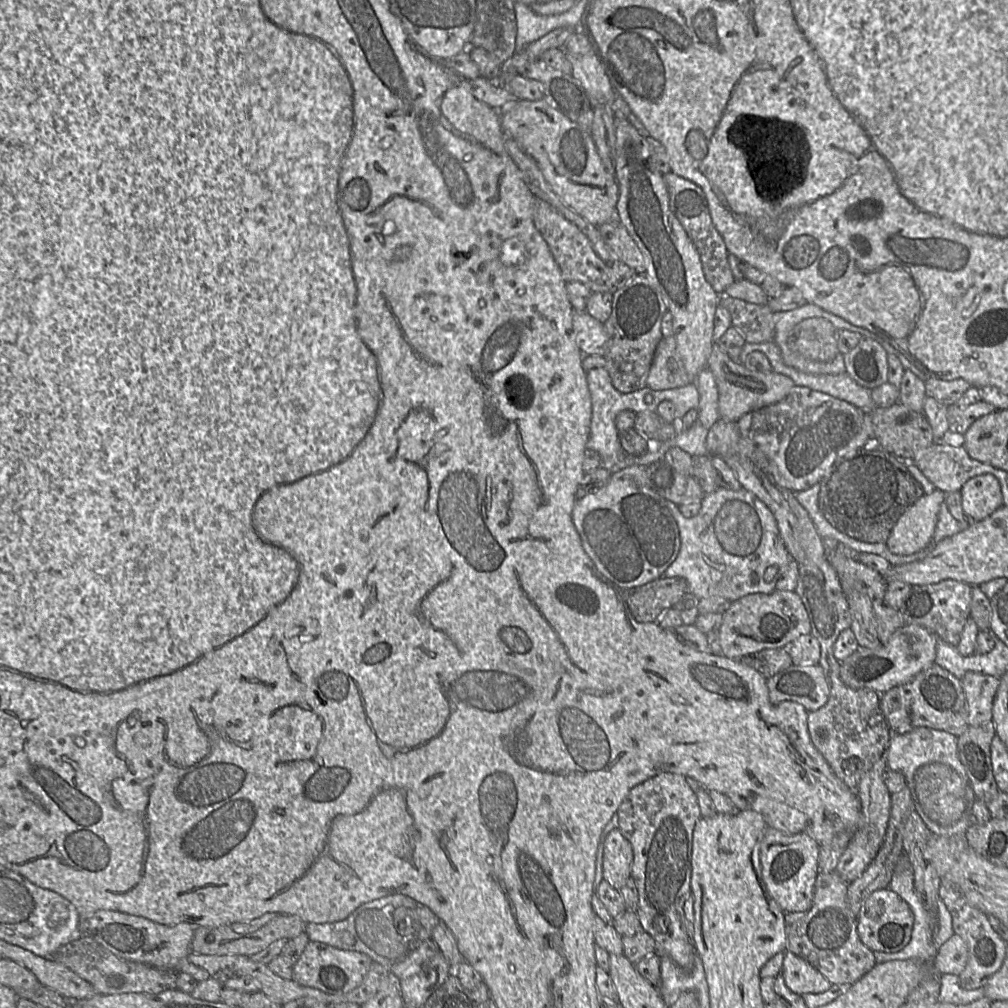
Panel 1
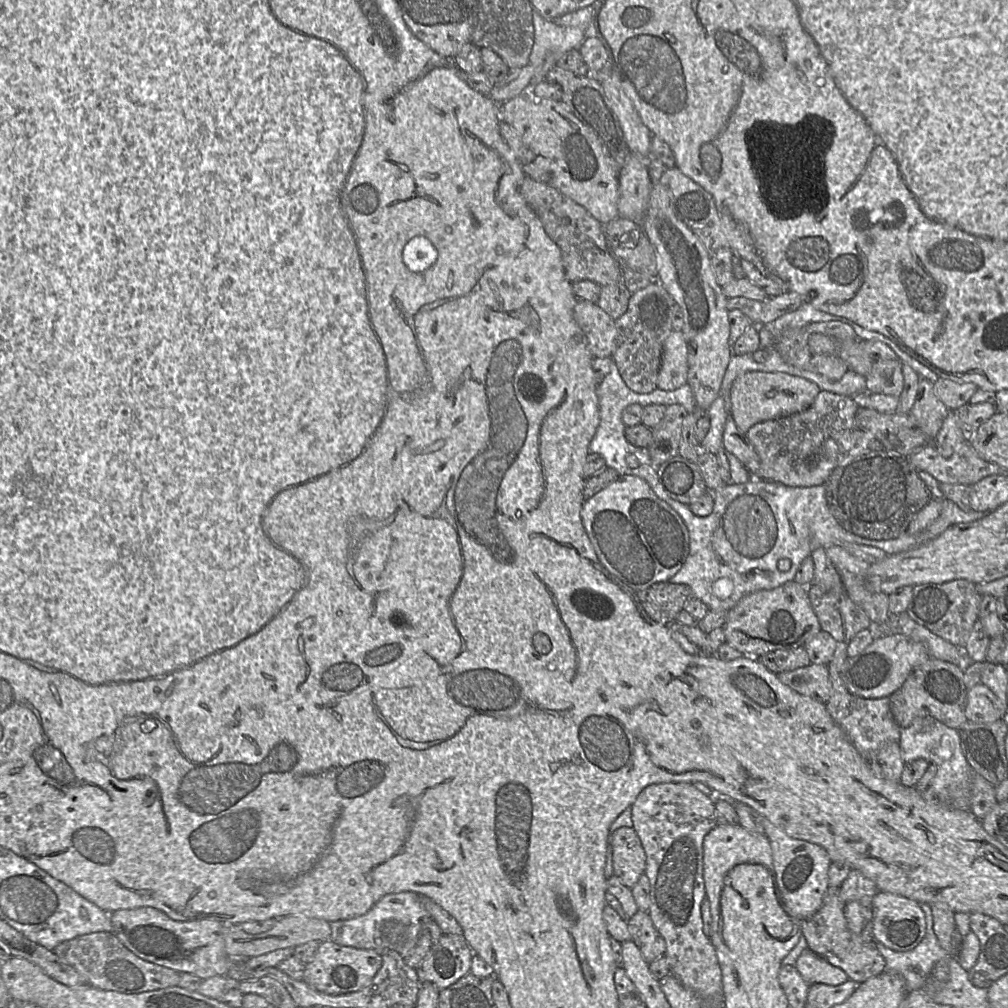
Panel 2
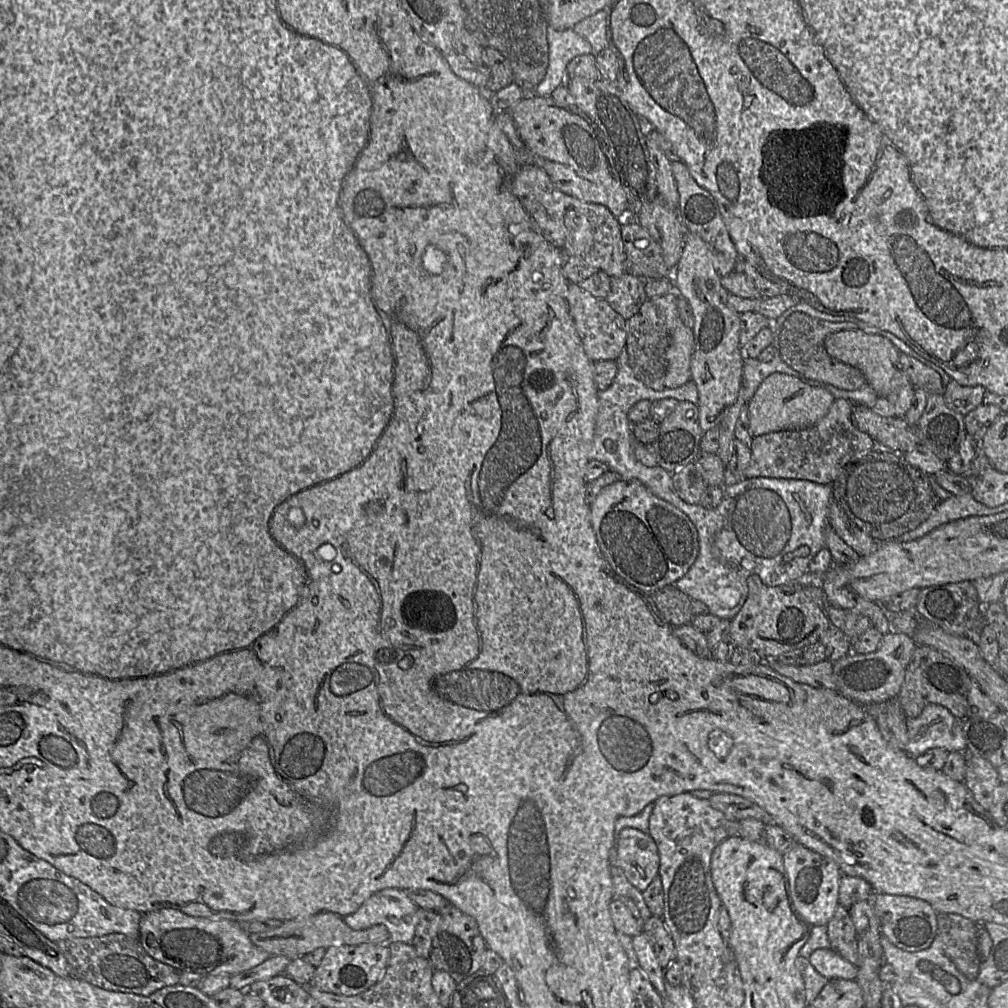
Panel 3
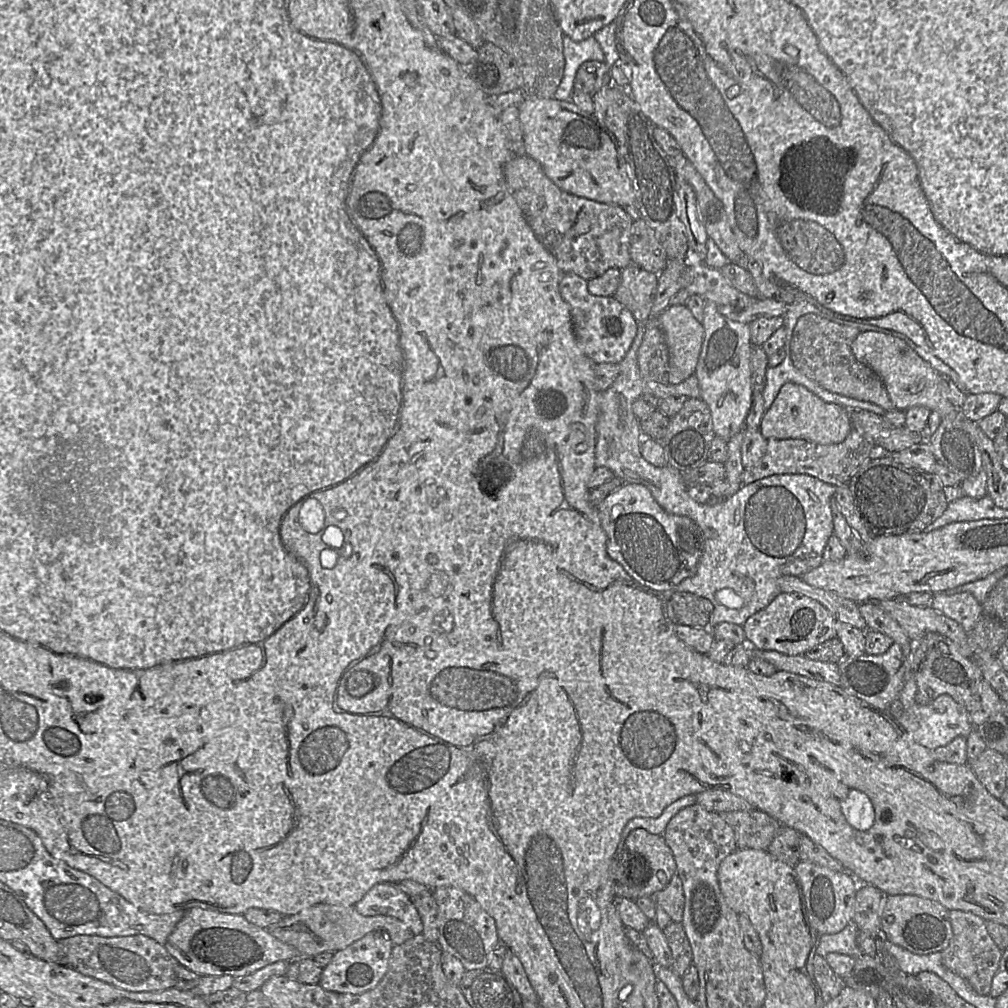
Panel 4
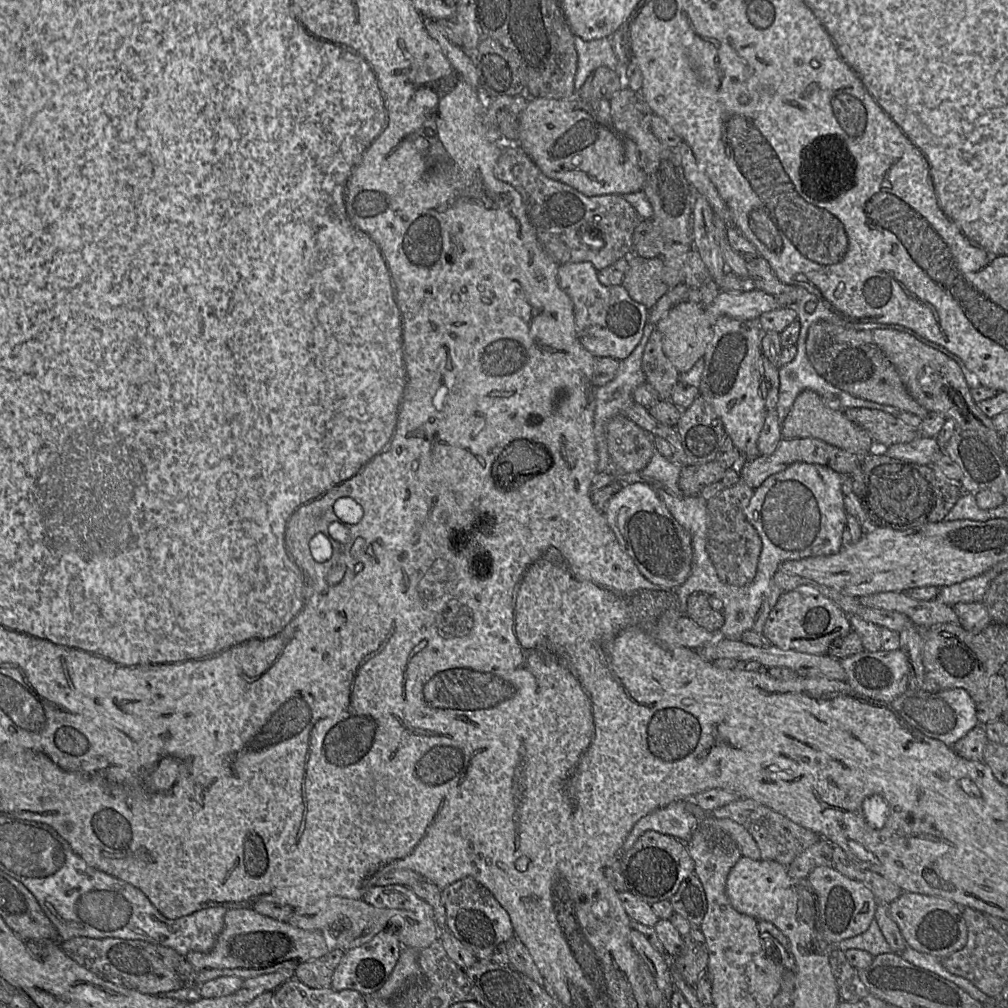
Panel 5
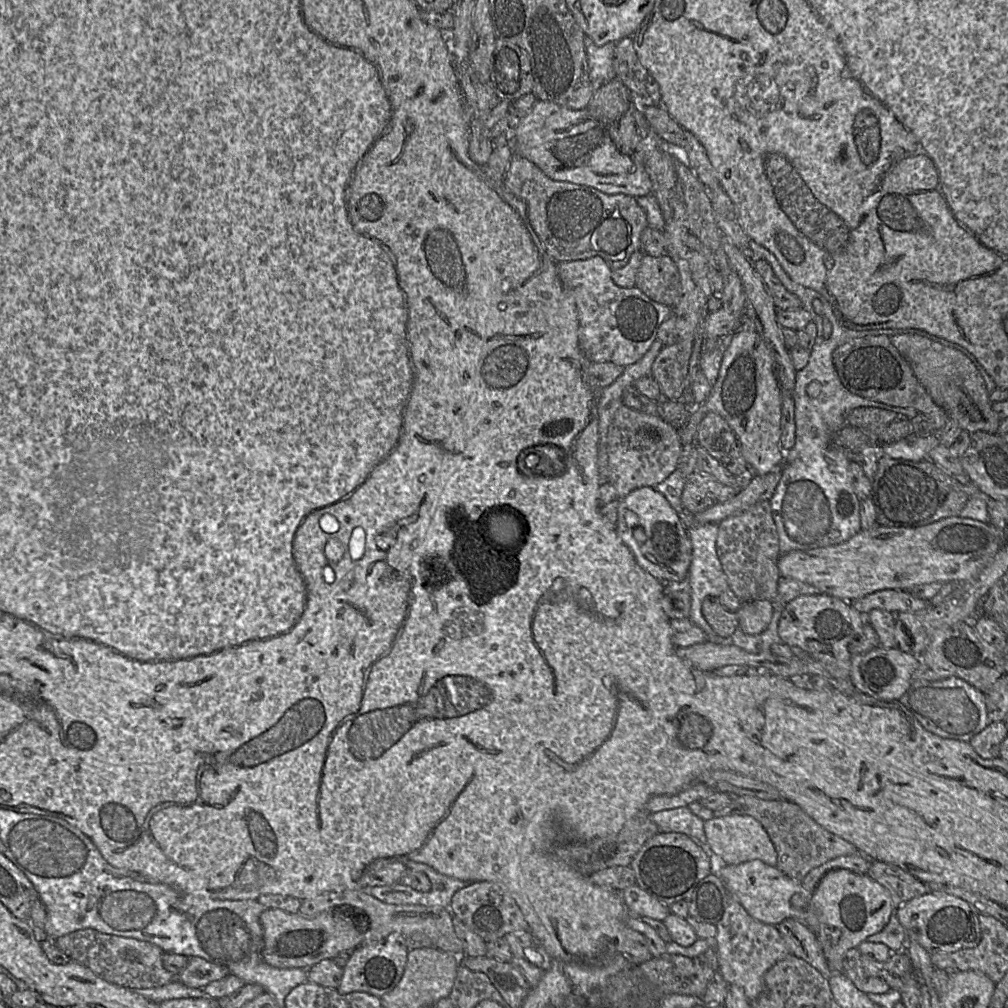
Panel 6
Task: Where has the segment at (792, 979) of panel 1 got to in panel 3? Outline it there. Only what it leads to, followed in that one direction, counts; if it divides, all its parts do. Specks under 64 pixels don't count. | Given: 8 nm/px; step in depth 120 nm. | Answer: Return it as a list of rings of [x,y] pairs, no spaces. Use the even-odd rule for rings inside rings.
[[[818,949],[808,959],[822,976],[830,980],[857,979],[858,967],[832,949]]]

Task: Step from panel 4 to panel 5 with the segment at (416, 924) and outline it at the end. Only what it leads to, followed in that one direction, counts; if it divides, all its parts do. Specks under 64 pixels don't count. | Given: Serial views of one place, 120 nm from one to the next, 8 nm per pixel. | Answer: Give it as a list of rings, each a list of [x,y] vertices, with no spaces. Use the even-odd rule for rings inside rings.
[[[402,885],[371,886],[361,898],[376,908],[401,909],[415,913],[418,918],[433,918],[433,908],[409,888]]]

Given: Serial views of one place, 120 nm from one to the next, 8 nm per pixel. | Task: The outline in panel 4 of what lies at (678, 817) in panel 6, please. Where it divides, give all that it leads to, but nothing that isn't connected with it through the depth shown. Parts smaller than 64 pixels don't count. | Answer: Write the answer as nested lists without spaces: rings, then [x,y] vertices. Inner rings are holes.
[[[690,794],[679,798],[668,805],[658,817],[642,818],[637,817],[628,821],[625,825],[621,837],[623,844],[632,830],[644,829],[651,834],[662,835],[669,821],[683,808],[697,803],[696,794]]]

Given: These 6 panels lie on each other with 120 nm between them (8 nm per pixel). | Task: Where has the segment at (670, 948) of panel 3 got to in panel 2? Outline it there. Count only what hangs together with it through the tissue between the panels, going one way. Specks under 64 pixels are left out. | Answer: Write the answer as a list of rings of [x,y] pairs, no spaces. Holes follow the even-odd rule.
[[[638,911],[627,920],[631,940],[640,949],[642,957],[650,963],[665,955],[666,943],[655,928],[649,914]]]

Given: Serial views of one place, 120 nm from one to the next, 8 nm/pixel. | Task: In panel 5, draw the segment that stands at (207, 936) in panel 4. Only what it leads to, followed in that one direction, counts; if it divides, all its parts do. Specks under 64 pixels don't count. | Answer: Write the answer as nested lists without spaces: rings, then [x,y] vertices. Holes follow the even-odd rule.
[[[251,907],[228,909],[224,922],[224,928],[211,951],[189,952],[185,956],[193,968],[195,986],[223,976],[237,976],[245,980],[269,974],[283,966],[322,959],[330,952],[320,931],[304,930],[287,921],[263,916]]]

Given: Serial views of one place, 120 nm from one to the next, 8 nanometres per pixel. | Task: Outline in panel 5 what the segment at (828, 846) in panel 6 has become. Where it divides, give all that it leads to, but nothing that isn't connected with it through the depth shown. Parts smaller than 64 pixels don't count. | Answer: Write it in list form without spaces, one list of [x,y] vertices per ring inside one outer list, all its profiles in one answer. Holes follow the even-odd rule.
[[[739,797],[735,801],[711,811],[710,815],[718,819],[728,818],[742,825],[757,843],[762,859],[776,861],[785,867],[804,850],[824,839],[819,834],[749,798]]]

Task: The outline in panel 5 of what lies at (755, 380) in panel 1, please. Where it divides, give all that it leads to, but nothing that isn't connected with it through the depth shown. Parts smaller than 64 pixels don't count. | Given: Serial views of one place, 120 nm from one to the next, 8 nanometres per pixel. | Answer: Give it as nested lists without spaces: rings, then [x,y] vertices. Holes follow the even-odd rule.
[[[804,390],[797,396],[789,413],[781,422],[781,435],[783,439],[816,438],[859,456],[870,453],[875,444],[865,430],[845,417],[844,411],[830,409],[822,398],[811,390]]]

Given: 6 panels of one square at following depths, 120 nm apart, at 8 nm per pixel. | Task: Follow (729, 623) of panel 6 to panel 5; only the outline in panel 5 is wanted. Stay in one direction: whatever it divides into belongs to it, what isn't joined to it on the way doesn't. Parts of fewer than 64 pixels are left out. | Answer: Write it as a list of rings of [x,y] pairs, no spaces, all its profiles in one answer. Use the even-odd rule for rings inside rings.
[[[704,592],[692,593],[688,600],[685,614],[697,625],[706,630],[717,633],[724,625],[724,615],[721,611],[715,611],[709,604],[709,594]]]

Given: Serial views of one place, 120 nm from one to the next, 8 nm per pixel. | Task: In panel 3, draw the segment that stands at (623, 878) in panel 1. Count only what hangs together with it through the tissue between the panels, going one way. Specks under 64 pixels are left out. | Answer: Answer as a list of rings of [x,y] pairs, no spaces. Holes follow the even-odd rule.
[[[626,827],[619,835],[617,865],[628,881],[643,892],[659,874],[660,858],[655,841],[648,833]]]

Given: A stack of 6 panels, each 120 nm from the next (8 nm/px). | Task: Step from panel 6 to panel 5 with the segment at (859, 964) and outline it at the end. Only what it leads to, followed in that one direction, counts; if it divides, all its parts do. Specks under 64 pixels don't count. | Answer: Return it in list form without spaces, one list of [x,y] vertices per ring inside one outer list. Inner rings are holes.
[[[833,949],[830,953],[830,965],[835,977],[840,1001],[856,1002],[870,995],[867,987],[858,975],[858,969],[852,966],[845,951]]]

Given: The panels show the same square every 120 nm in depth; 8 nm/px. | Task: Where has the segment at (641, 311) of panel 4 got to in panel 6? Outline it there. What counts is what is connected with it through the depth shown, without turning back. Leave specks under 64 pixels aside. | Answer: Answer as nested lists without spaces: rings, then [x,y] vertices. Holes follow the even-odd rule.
[[[666,254],[659,257],[644,255],[636,274],[635,287],[651,300],[673,307],[678,300],[681,289],[680,273],[673,259]]]

